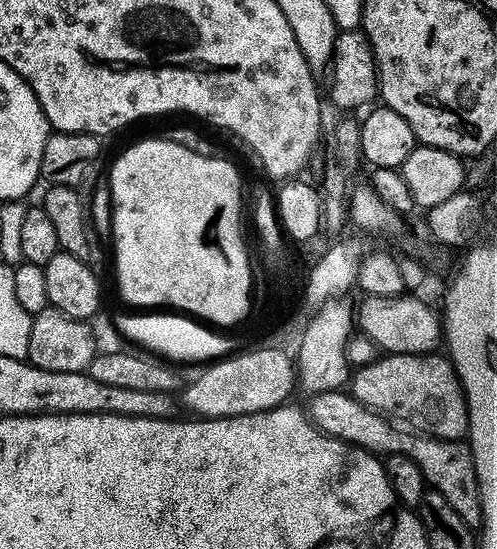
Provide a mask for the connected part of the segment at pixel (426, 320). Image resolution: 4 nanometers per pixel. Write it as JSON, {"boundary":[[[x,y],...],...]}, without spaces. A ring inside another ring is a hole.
{"boundary":[[[369,295],[361,298],[363,301],[356,305],[356,325],[361,333],[372,343],[376,343],[379,350],[391,353],[432,353],[439,348],[443,340],[442,323],[440,313],[426,301],[421,301],[418,297],[403,295],[400,297],[371,297]]]}

